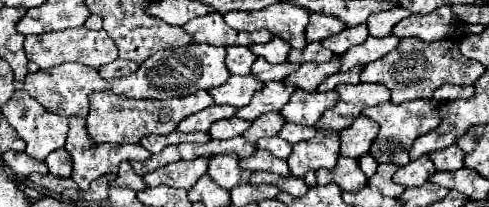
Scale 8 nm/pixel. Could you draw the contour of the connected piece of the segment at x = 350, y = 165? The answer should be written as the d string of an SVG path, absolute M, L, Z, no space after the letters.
M340 157L334 169L320 169L316 173L318 185L336 183L344 191L360 191L366 185L366 175L360 171L358 161L350 157Z

